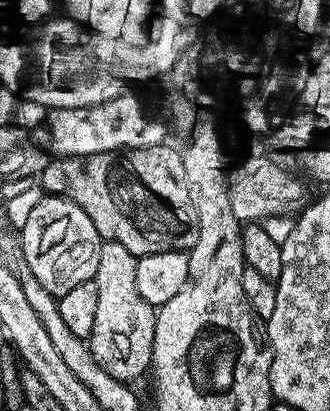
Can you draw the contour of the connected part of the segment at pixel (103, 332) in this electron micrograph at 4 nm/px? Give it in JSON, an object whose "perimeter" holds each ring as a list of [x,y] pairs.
{"perimeter":[[[116,241],[100,245],[98,272],[93,278],[98,292],[94,324],[88,339],[90,352],[112,378],[127,384],[151,369],[157,309],[142,298],[137,288],[137,255]]]}

